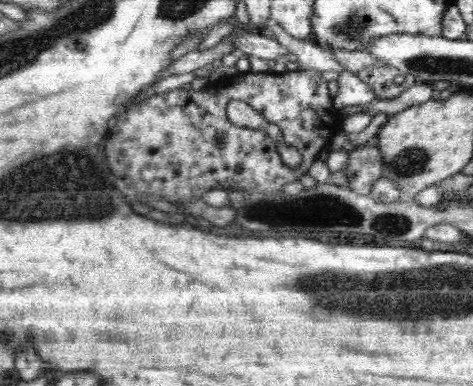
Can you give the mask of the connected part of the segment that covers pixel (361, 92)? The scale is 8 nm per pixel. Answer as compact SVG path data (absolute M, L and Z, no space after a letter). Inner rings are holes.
M342 71L338 73L338 94L334 97L334 106L344 108L345 106L354 106L368 104L380 98L375 96L368 84L362 82L356 74Z

